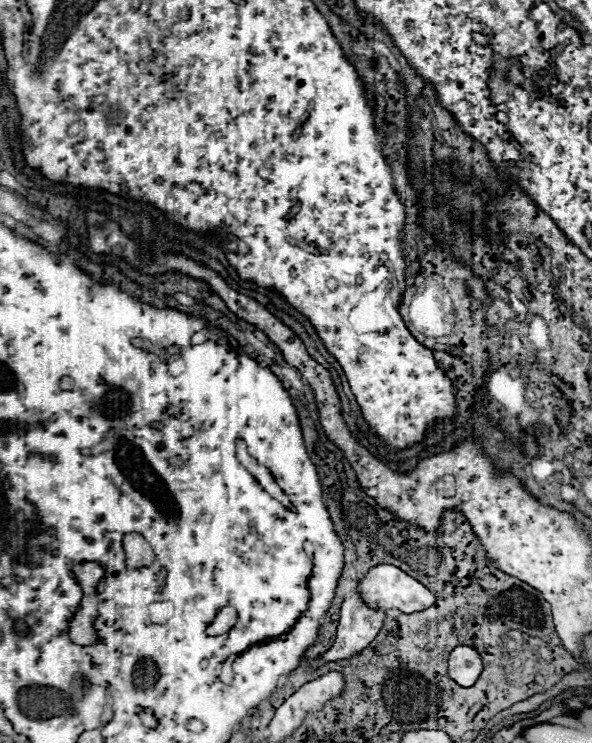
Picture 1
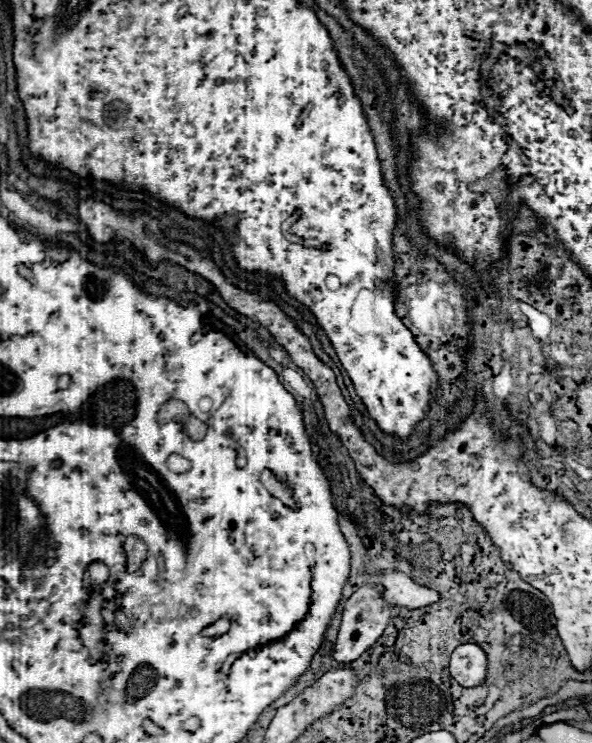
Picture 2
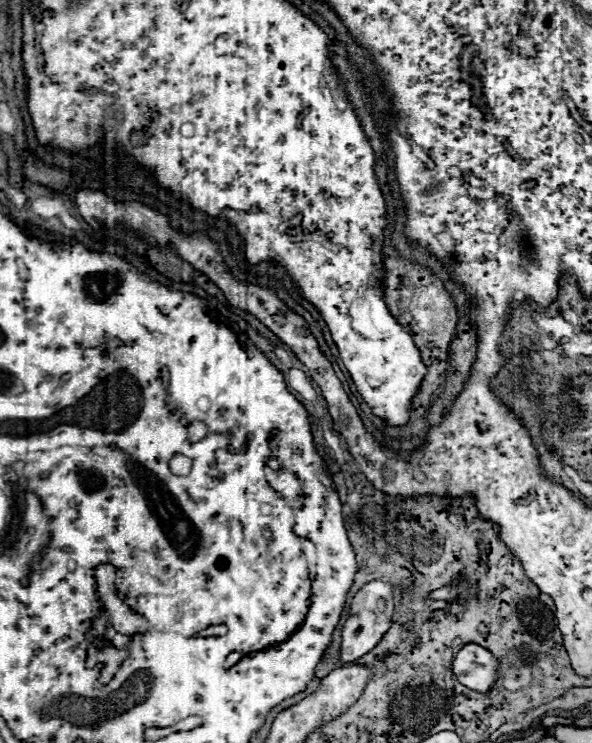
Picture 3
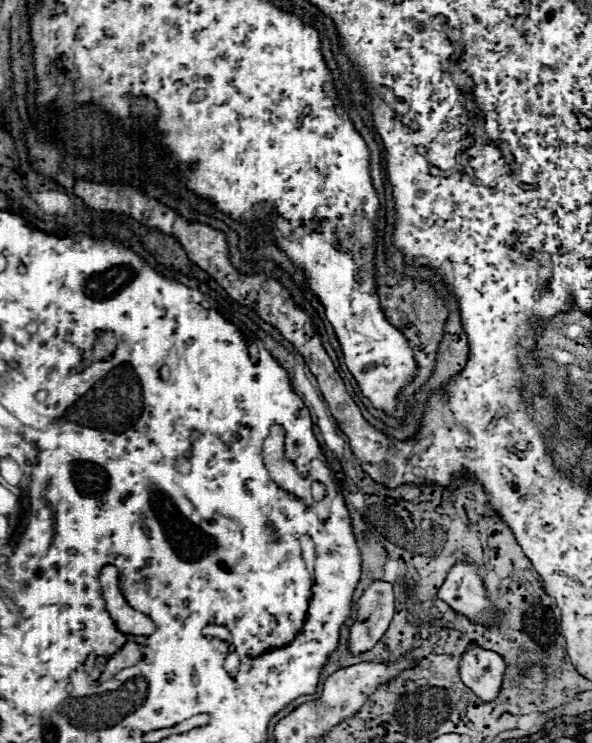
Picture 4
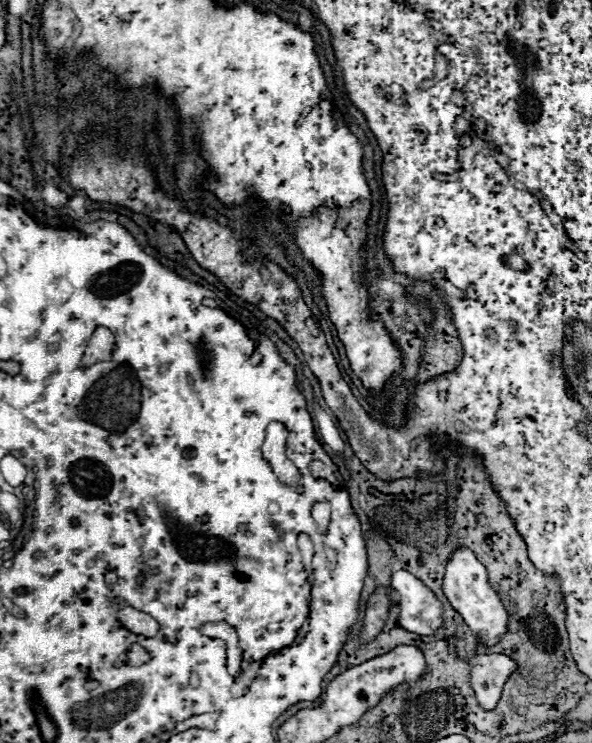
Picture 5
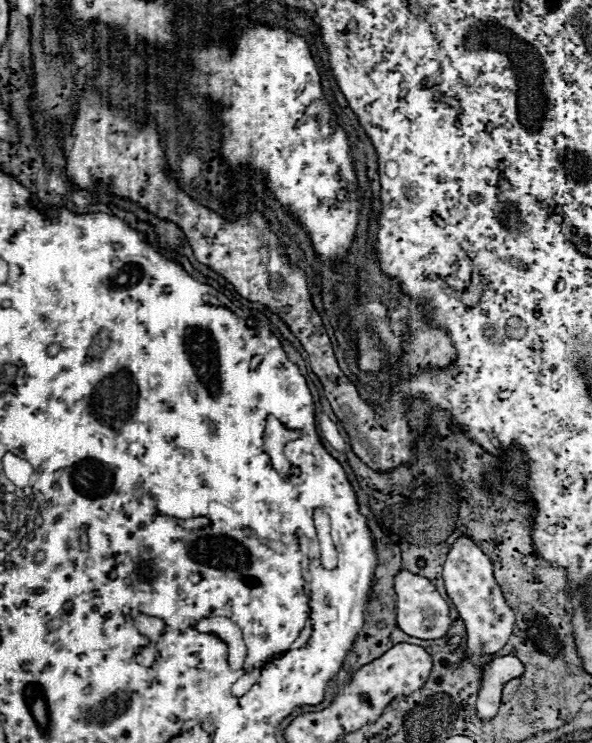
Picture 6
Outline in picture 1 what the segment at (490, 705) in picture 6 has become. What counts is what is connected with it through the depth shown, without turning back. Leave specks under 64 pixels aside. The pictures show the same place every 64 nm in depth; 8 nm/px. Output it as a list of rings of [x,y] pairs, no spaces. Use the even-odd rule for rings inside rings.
[[[456,646],[448,658],[448,674],[460,686],[472,686],[482,672],[482,658],[472,646]]]

